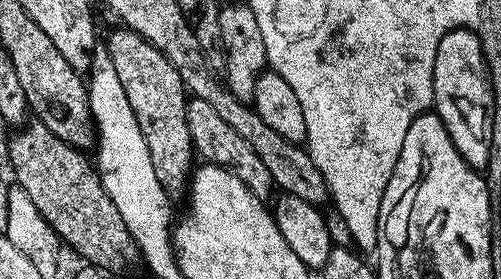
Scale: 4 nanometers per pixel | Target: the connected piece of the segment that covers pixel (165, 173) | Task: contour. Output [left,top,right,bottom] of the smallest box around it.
[107,26,195,198]

